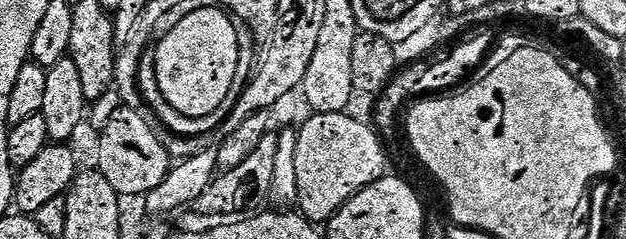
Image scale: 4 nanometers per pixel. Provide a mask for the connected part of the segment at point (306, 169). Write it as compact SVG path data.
M346 112L316 113L308 118L298 130L297 209L312 223L326 223L349 199L388 172L387 153L379 142L380 134L371 125L349 119Z

